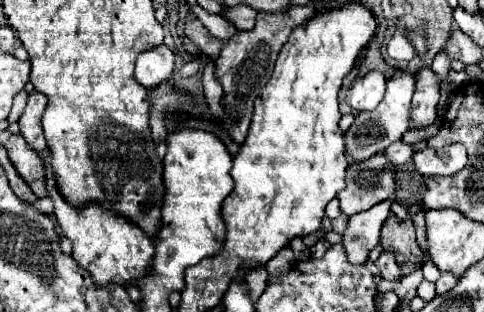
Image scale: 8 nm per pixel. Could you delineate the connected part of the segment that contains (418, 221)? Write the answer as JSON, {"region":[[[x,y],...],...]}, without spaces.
{"region":[[[419,204],[419,212],[413,216],[413,224],[417,228],[417,242],[421,246],[421,250],[427,252],[427,238],[425,238],[425,210],[423,206]]]}

